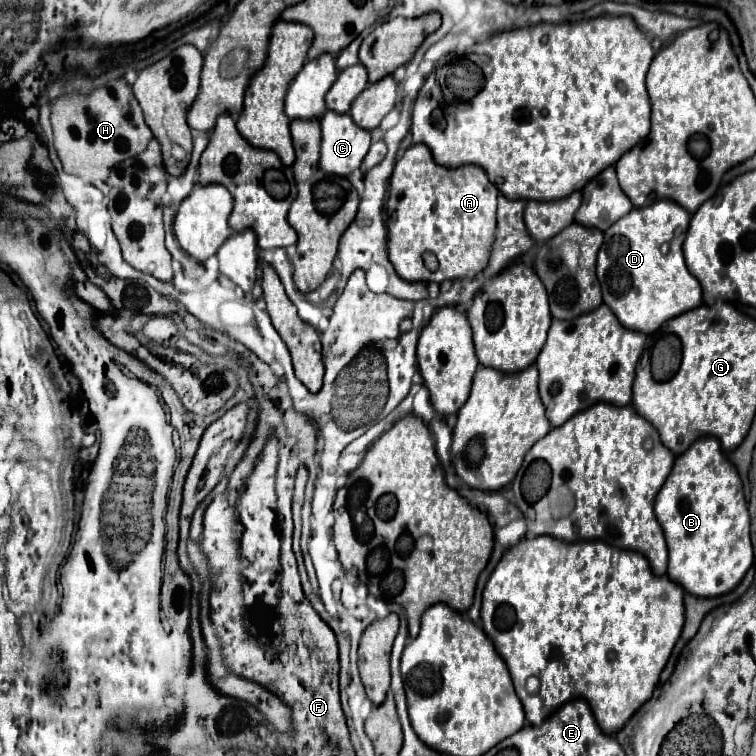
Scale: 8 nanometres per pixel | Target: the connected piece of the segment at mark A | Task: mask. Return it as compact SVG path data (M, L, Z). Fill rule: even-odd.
M414 144L410 146L404 156L396 162L396 168L394 168L394 174L390 178L390 190L388 190L388 200L386 200L386 228L388 228L388 260L392 262L396 274L402 278L402 280L408 280L408 282L444 282L444 280L462 280L462 278L474 278L476 274L480 274L486 266L488 266L488 256L490 256L490 250L492 250L492 244L494 244L494 238L496 238L496 198L498 198L498 190L496 186L488 180L486 172L478 166L460 166L460 168L444 168L440 164L434 162L430 150L424 146L424 144ZM426 252L432 252L436 256L436 260L440 262L440 268L438 270L428 270L424 266L424 254Z

